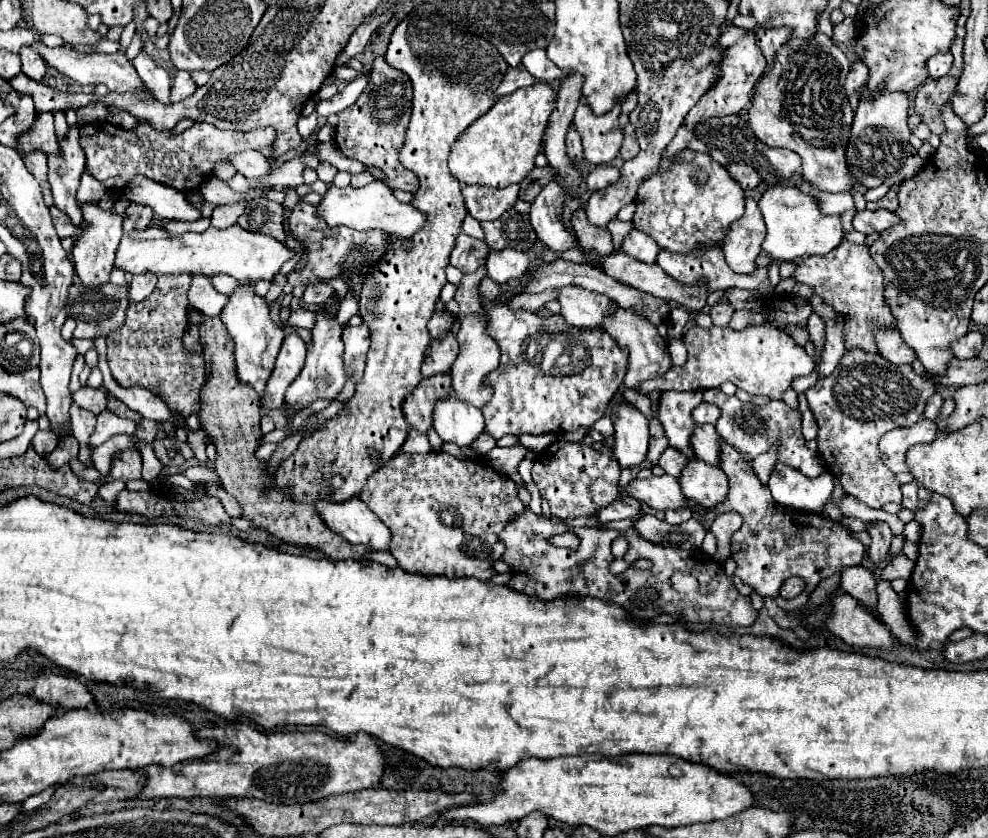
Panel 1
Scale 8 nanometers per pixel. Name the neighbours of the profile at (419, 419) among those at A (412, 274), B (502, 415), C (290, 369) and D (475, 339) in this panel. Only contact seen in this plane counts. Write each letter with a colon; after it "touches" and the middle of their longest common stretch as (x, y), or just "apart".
A: touches (403, 401)
B: apart
C: apart
D: touches (451, 381)

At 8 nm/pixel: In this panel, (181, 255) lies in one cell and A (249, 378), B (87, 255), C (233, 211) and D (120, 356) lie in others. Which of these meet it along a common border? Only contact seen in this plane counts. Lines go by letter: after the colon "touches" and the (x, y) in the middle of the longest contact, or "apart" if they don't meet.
A: touches (247, 281)
B: touches (116, 249)
C: touches (223, 228)
D: touches (174, 275)

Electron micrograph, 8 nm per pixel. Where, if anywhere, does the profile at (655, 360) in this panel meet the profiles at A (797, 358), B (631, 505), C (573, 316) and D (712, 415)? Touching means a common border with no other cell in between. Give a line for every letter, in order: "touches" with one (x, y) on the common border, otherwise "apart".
A: touches (652, 377)
B: apart
C: touches (607, 315)
D: apart

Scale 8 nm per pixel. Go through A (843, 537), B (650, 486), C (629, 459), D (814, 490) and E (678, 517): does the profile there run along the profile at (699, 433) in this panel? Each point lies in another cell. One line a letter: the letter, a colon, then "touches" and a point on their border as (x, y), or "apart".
A: touches (719, 453)
B: apart
C: apart
D: apart
E: apart

